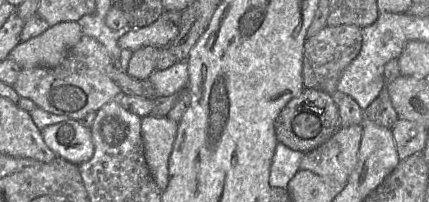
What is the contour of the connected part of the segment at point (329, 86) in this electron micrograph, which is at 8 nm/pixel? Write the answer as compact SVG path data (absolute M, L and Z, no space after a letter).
M355 25L325 26L315 36L307 38L303 53L303 84L305 88L321 90L332 95L346 67L361 50L361 28Z

